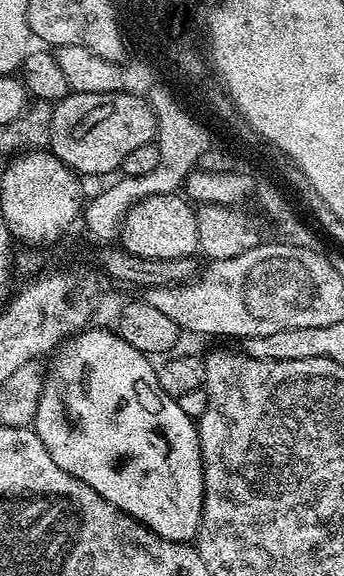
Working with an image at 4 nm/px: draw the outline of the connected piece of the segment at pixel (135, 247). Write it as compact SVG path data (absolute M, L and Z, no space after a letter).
M178 193L140 199L127 210L126 219L120 228L120 247L140 258L173 261L186 259L200 247L195 212L195 208Z

